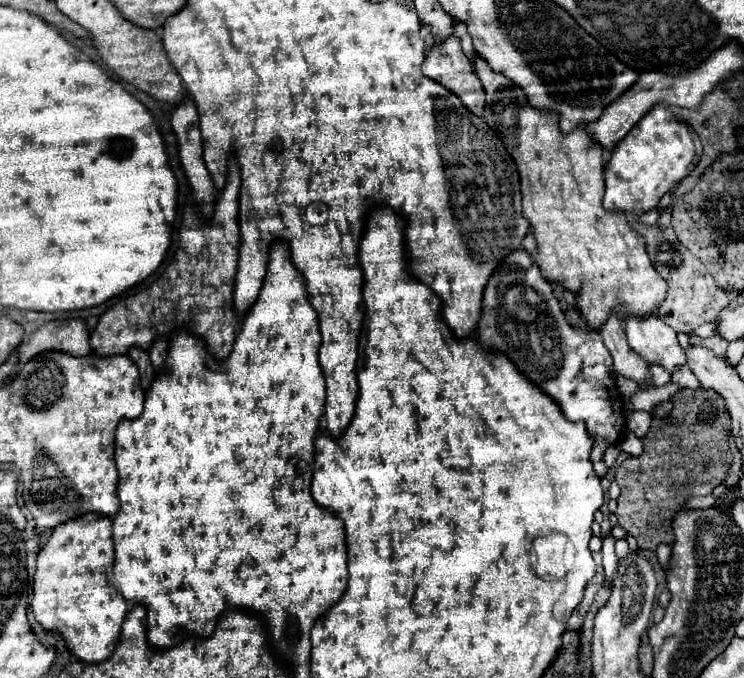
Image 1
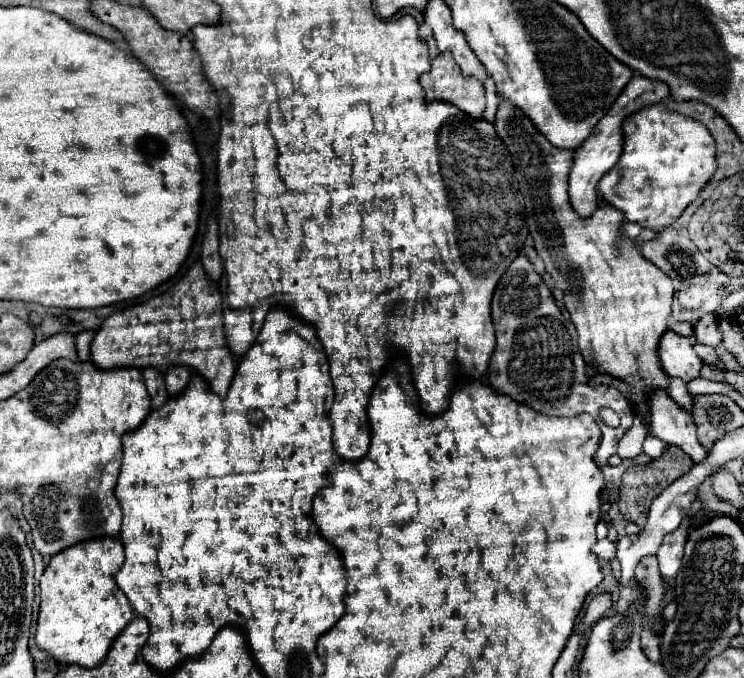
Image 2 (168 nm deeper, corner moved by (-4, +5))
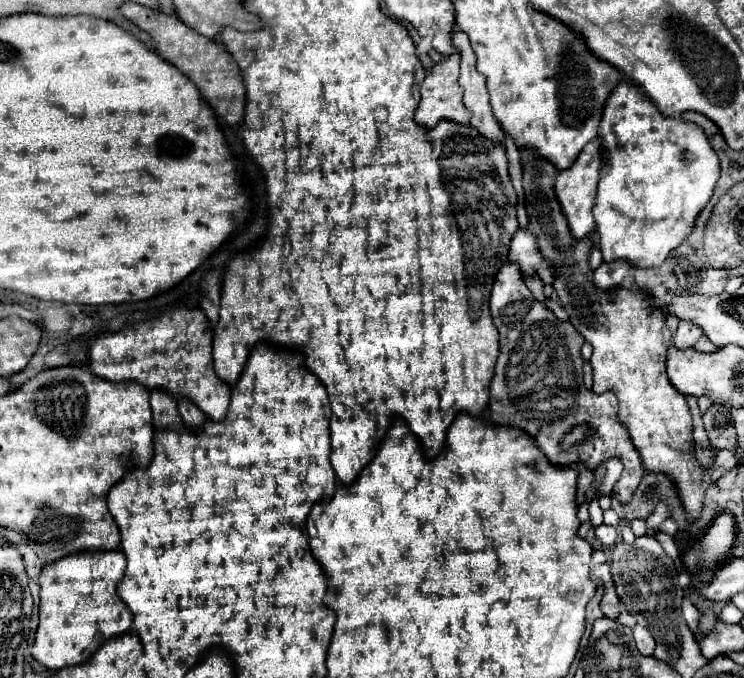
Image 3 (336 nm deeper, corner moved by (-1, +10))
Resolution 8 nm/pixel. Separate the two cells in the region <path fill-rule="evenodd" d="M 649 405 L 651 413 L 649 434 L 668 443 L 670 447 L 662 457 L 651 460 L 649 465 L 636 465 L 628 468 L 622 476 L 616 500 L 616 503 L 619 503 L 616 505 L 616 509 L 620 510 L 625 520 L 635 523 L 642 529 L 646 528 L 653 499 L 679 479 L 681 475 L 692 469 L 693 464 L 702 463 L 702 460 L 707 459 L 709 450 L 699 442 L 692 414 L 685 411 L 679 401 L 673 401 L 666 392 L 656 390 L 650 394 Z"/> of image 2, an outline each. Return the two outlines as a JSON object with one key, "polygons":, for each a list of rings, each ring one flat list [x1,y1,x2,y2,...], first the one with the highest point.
{"polygons":[[[656,390,650,394,649,405,650,435,681,449,693,464,707,459,709,449,699,442,692,414,685,411,679,401,673,401,666,392]],[[670,446,662,457,651,460,649,465,636,465,628,468,622,476,622,483,620,483,621,487,619,487,619,495,616,500,619,505,616,505,616,509,620,510,627,522,635,523,638,527,645,529,653,499,692,467,693,460,685,452]]]}

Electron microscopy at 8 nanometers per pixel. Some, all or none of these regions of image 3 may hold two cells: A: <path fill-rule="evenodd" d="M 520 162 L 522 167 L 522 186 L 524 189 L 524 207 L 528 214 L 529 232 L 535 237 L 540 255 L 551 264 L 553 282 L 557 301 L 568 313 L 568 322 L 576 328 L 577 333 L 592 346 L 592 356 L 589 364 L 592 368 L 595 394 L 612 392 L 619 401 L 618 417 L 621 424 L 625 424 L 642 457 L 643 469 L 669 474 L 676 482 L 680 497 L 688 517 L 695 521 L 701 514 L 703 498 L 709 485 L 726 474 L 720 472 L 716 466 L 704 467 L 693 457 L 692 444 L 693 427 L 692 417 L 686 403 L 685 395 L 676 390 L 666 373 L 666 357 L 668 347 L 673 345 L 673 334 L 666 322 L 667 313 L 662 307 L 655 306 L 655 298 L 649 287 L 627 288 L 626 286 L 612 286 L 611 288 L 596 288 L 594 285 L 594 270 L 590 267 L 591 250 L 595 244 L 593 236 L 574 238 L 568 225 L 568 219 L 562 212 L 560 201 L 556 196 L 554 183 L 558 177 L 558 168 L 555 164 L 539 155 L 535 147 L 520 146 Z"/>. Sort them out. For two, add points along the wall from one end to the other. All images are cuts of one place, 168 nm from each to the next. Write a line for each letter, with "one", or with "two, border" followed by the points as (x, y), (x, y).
A: one

